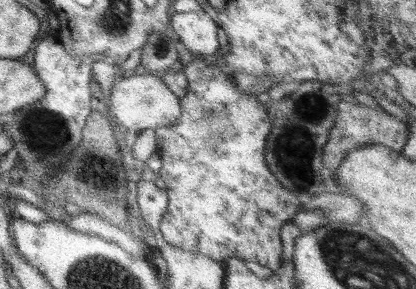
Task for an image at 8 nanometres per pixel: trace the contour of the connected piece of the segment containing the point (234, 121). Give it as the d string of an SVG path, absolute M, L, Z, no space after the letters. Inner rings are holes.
M197 57L181 68L188 87L180 99L182 113L178 122L155 131L155 153L162 161L161 170L155 176L169 198L159 230L169 245L206 255L222 268L228 259L238 256L277 271L284 260L280 230L300 212L300 200L284 190L264 164L264 144L271 126L267 107L254 95L242 93L234 85L234 76L223 73L216 63L205 65L202 59Z

